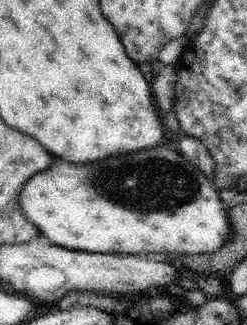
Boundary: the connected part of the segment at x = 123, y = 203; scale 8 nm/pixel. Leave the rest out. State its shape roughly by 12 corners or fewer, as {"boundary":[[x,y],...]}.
{"boundary":[[163,144],[53,162],[19,194],[75,252],[195,256],[231,236],[211,180]]}

